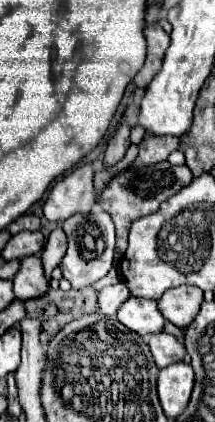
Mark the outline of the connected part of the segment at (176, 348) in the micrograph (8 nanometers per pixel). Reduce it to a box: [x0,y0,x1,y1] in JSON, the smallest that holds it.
[145,333,185,369]

